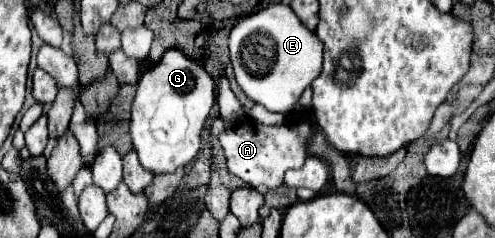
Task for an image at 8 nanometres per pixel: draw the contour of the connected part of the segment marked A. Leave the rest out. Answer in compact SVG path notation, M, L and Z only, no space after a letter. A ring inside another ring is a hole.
M243 120L239 124L229 126L223 134L217 136L231 174L239 176L243 182L253 186L257 192L267 192L283 184L283 174L289 168L301 168L309 156L307 146L313 136L313 128L309 122L299 122L293 126L263 126L259 122Z

